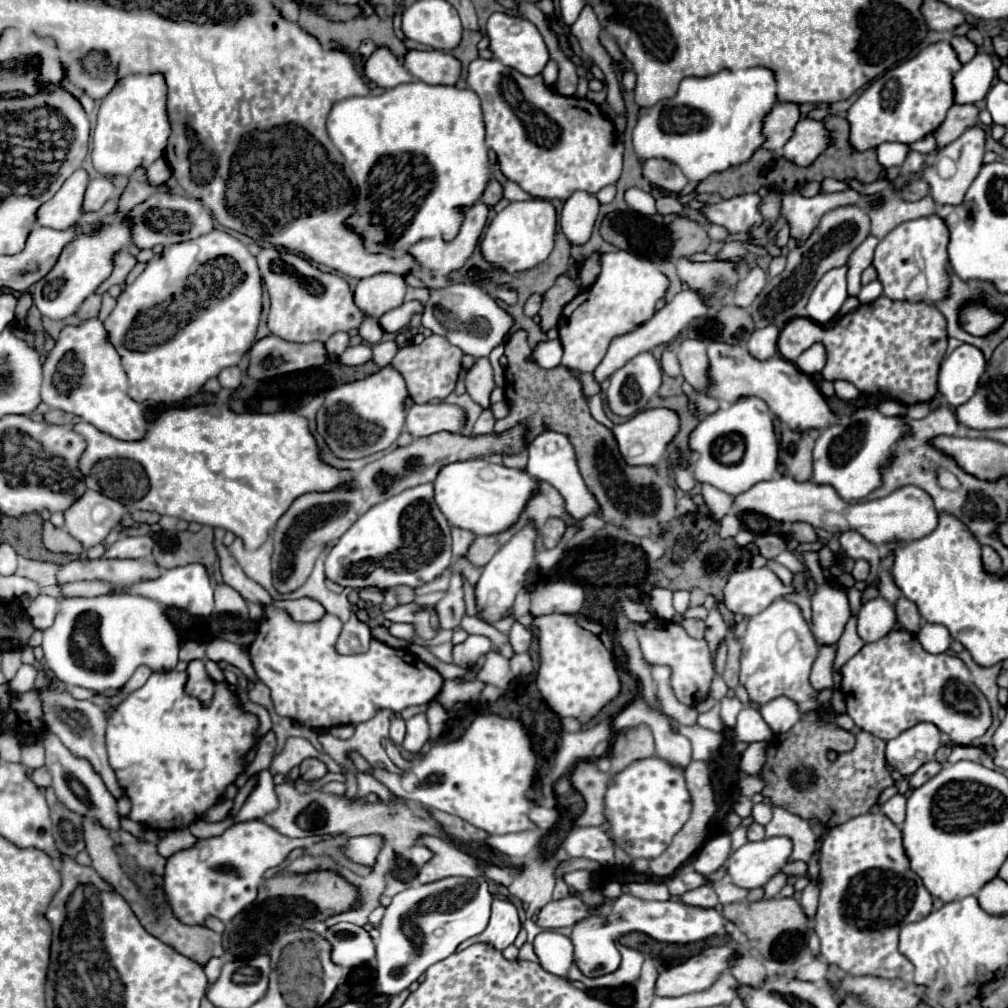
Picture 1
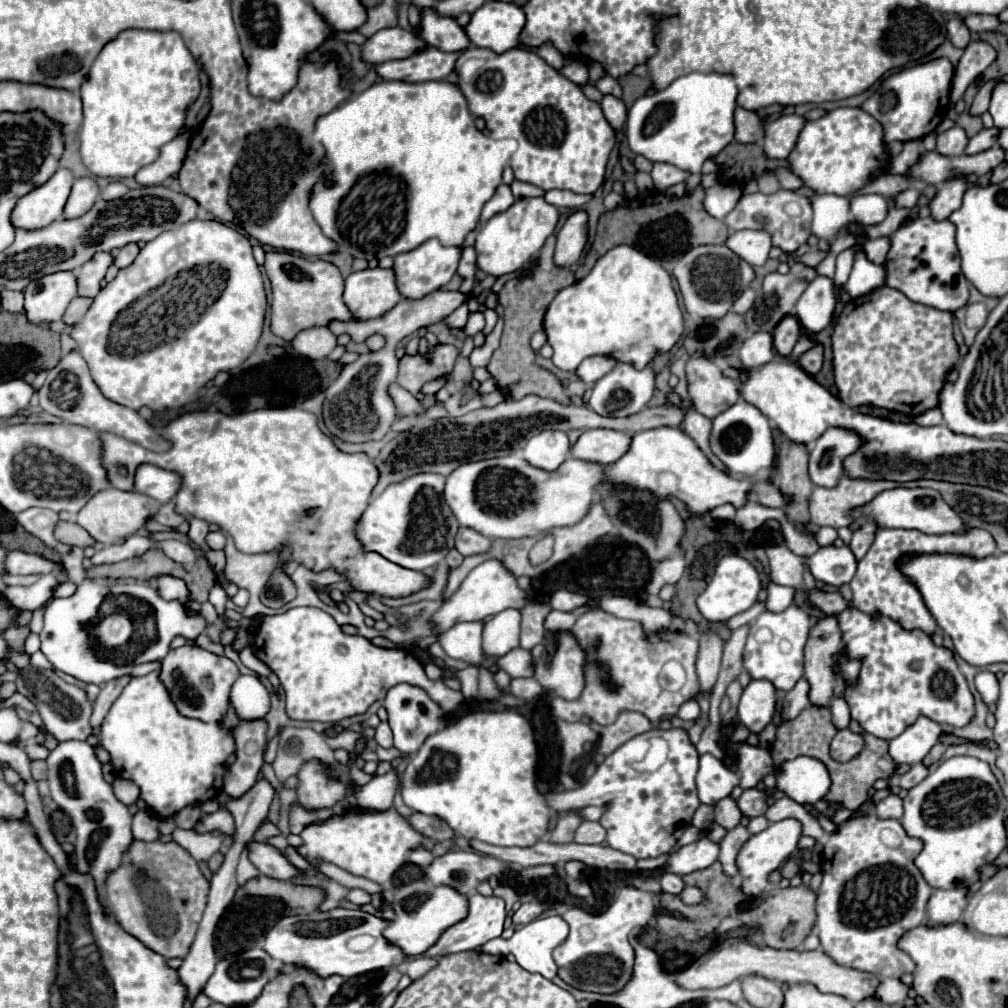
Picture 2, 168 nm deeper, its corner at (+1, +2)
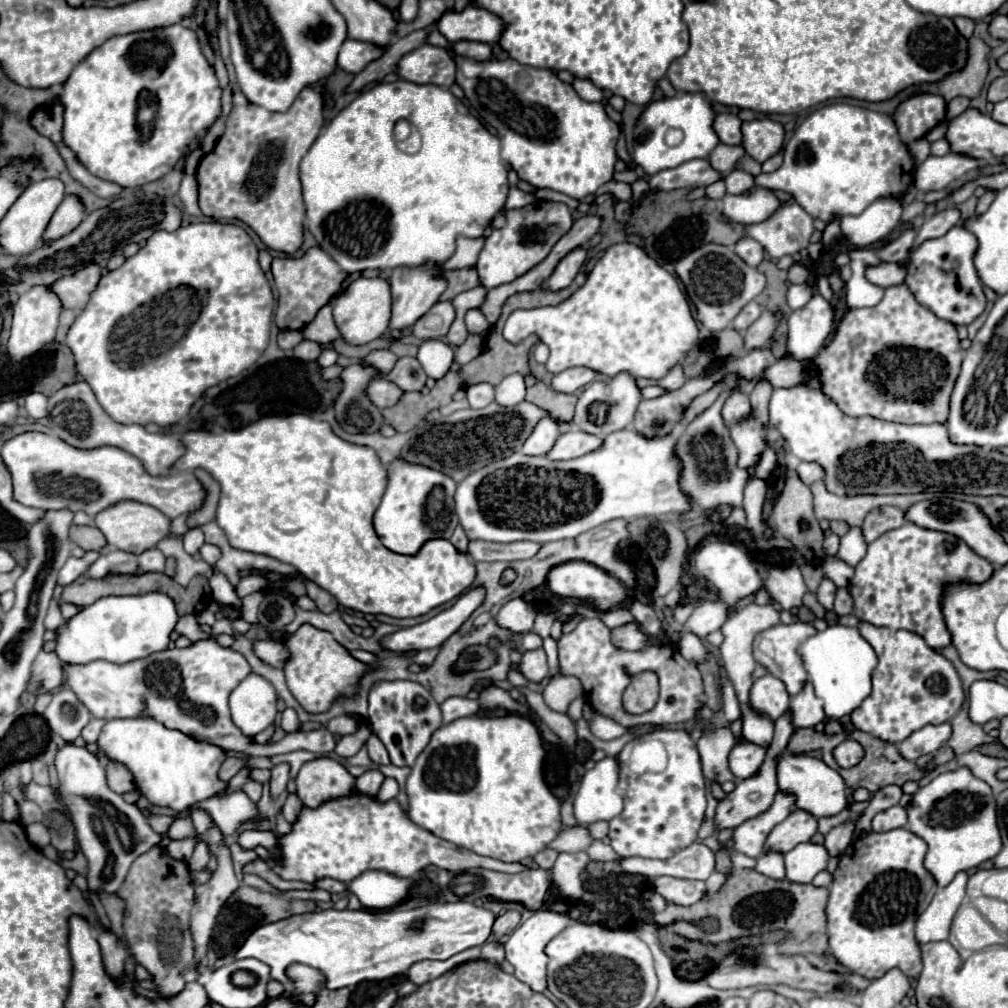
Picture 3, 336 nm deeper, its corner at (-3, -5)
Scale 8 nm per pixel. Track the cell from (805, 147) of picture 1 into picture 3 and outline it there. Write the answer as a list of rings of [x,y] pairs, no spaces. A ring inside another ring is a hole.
[[[770,118],[742,122],[742,144],[740,146],[756,162],[764,162],[766,158],[780,152],[782,140],[784,140],[782,124]]]

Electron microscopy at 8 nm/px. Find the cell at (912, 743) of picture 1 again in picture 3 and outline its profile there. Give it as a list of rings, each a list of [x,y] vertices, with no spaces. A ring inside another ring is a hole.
[[[948,722],[938,724],[938,726],[928,724],[924,728],[912,732],[906,740],[902,740],[898,744],[898,750],[906,760],[916,760],[924,754],[934,754],[940,746],[944,746],[948,742],[950,734],[952,734],[952,726]]]

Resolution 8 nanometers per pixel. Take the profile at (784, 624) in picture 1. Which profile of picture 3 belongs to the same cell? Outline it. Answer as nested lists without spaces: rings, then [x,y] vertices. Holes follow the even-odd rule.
[[[792,622],[792,624],[778,624],[778,626],[772,626],[764,632],[760,632],[760,636],[756,636],[754,640],[754,658],[764,664],[768,668],[768,672],[776,678],[780,678],[784,684],[786,684],[786,690],[790,696],[798,694],[804,684],[808,682],[808,674],[802,666],[802,660],[798,656],[798,646],[816,634],[816,628],[812,624],[804,624],[804,622]]]

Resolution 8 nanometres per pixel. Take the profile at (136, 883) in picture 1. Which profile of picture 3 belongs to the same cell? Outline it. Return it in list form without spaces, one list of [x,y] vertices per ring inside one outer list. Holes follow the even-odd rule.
[[[154,846],[132,862],[132,868],[118,890],[126,902],[124,934],[136,962],[152,974],[152,982],[162,998],[172,998],[186,986],[184,974],[194,964],[194,942],[190,936],[190,910],[194,904],[194,884],[186,862],[174,860],[164,848]]]

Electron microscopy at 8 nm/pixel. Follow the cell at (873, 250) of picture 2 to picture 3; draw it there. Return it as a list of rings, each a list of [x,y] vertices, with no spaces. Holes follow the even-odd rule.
[[[904,230],[902,236],[894,242],[890,242],[888,246],[884,246],[878,256],[884,262],[904,262],[908,258],[908,252],[914,248],[914,238],[916,238],[916,230]]]

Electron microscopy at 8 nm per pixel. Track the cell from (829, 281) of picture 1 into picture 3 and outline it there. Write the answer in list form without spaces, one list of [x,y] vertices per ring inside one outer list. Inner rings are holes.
[[[814,294],[804,308],[794,310],[788,318],[786,354],[796,360],[816,356],[816,352],[824,346],[828,334],[832,332],[832,322],[832,306],[820,294]]]

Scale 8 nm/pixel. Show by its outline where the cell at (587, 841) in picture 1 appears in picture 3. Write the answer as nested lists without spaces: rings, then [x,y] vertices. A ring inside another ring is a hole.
[[[600,820],[600,822],[592,822],[592,824],[588,826],[588,830],[590,830],[592,838],[606,840],[606,836],[608,836],[608,822],[604,822],[604,820]]]

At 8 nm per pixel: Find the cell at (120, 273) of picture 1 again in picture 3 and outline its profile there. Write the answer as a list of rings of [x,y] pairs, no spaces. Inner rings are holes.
[[[88,264],[88,268],[82,268],[72,276],[64,276],[64,280],[56,280],[56,284],[50,284],[48,288],[60,298],[62,308],[84,310],[84,306],[88,304],[90,292],[96,288],[100,276],[102,276],[100,266]]]

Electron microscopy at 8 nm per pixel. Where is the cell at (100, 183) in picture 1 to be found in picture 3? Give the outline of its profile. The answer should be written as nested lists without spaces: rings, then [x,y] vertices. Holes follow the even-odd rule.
[[[66,196],[60,204],[60,208],[56,208],[46,232],[44,232],[44,244],[58,240],[60,236],[66,236],[68,232],[72,232],[84,218],[84,208],[80,204],[80,200],[76,196]]]

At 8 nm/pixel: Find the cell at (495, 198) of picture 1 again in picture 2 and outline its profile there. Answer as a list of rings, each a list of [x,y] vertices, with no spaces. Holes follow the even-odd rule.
[[[500,185],[500,187],[496,189],[494,197],[484,205],[480,223],[486,223],[492,215],[496,215],[496,213],[508,209],[512,203],[514,203],[514,197],[512,197],[512,193],[510,193],[510,187],[508,187],[508,185]]]

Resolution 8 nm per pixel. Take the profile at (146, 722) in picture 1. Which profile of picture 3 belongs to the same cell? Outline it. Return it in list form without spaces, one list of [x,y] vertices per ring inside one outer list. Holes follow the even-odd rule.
[[[152,718],[108,720],[98,736],[98,746],[110,760],[128,766],[138,792],[154,806],[170,806],[180,812],[214,794],[222,794],[227,788],[227,782],[220,782],[216,776],[226,758],[224,750],[208,742],[198,742],[178,730],[168,730]]]

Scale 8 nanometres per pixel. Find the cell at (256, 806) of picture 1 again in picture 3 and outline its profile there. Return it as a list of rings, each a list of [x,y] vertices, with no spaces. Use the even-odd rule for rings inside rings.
[[[286,708],[282,712],[282,728],[286,732],[294,732],[298,728],[298,716],[296,716],[296,710],[294,708]]]

